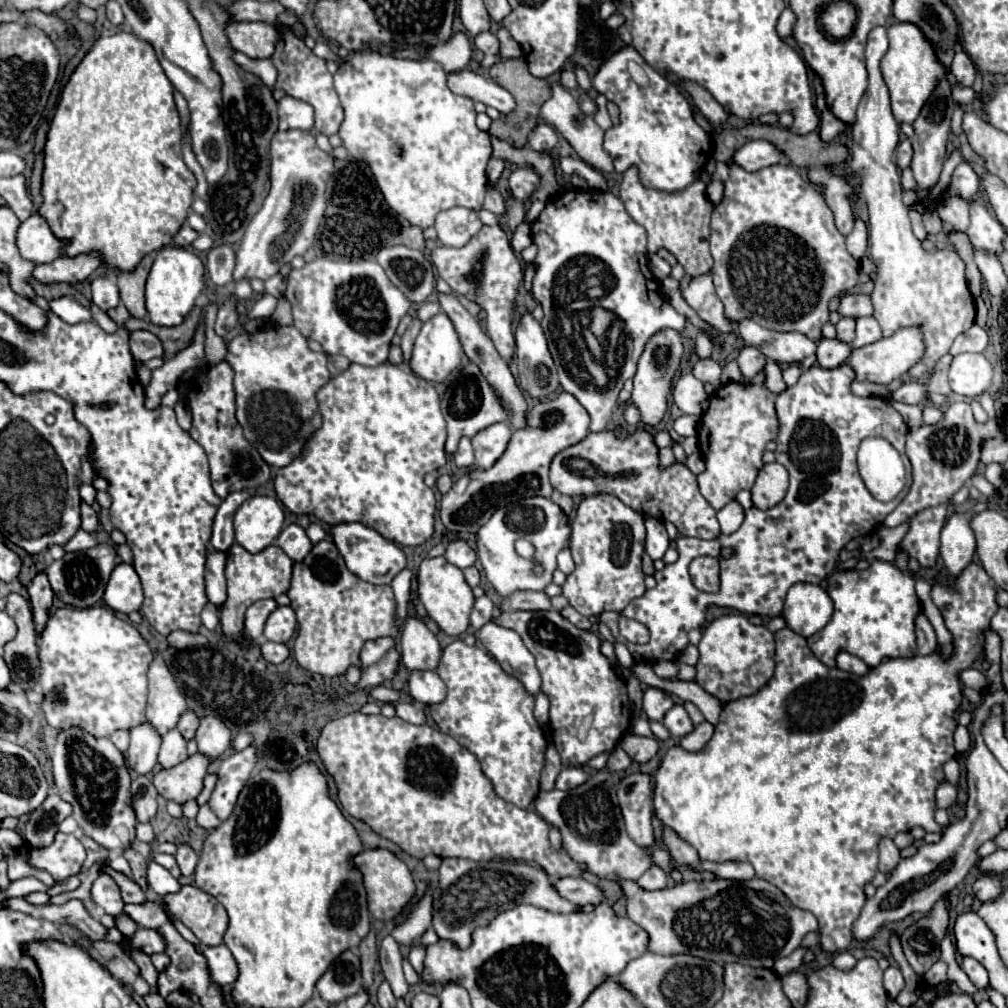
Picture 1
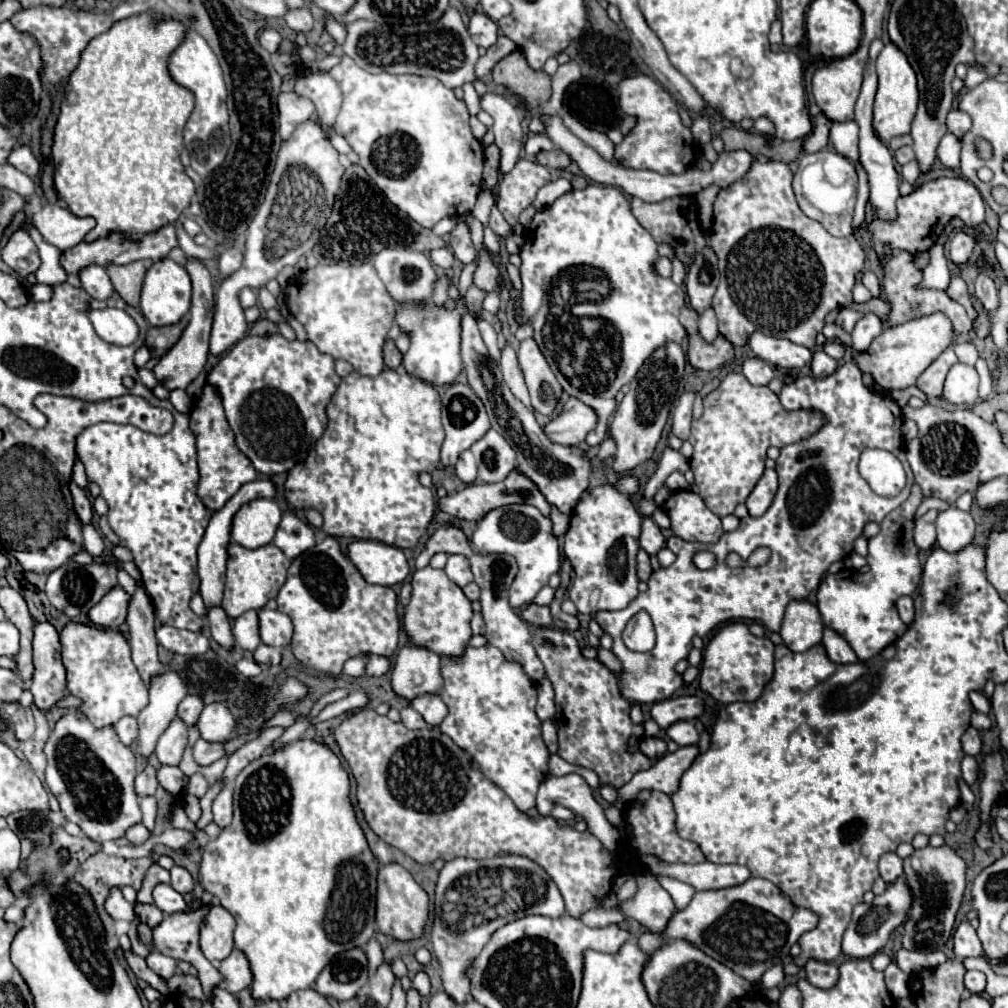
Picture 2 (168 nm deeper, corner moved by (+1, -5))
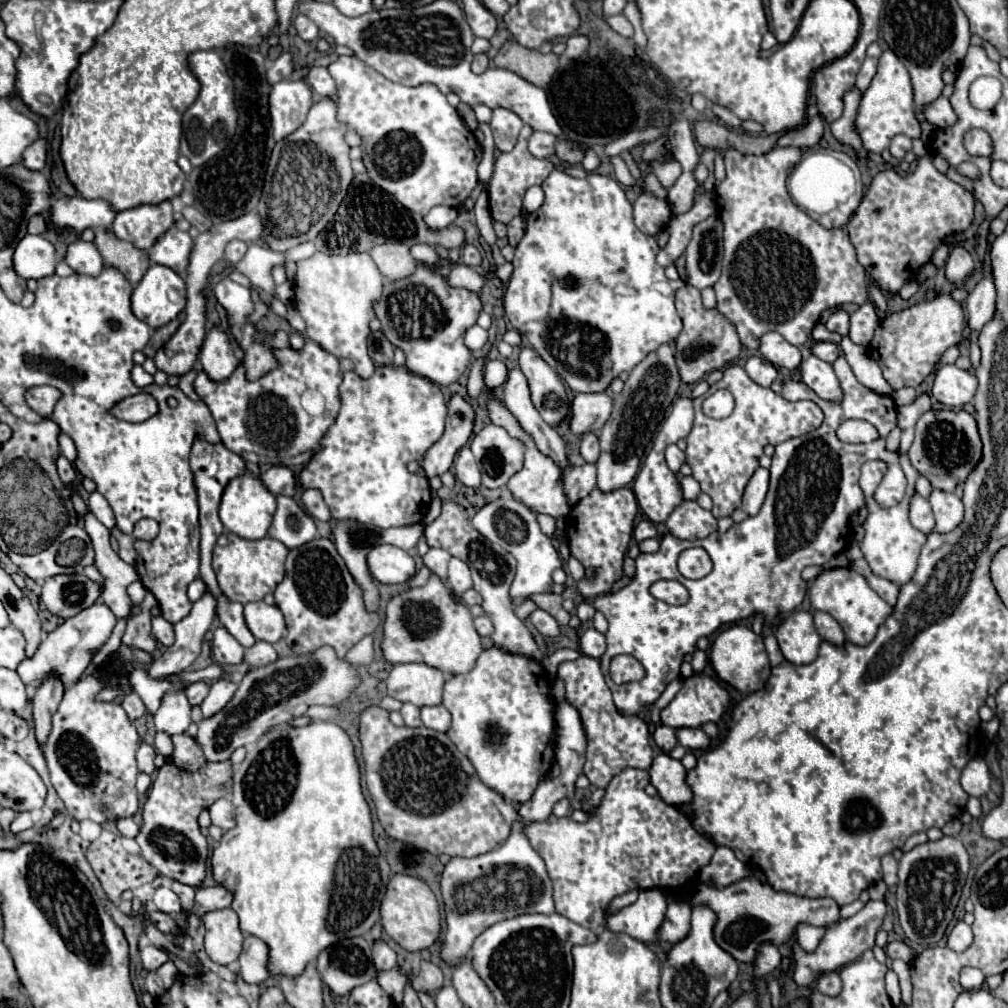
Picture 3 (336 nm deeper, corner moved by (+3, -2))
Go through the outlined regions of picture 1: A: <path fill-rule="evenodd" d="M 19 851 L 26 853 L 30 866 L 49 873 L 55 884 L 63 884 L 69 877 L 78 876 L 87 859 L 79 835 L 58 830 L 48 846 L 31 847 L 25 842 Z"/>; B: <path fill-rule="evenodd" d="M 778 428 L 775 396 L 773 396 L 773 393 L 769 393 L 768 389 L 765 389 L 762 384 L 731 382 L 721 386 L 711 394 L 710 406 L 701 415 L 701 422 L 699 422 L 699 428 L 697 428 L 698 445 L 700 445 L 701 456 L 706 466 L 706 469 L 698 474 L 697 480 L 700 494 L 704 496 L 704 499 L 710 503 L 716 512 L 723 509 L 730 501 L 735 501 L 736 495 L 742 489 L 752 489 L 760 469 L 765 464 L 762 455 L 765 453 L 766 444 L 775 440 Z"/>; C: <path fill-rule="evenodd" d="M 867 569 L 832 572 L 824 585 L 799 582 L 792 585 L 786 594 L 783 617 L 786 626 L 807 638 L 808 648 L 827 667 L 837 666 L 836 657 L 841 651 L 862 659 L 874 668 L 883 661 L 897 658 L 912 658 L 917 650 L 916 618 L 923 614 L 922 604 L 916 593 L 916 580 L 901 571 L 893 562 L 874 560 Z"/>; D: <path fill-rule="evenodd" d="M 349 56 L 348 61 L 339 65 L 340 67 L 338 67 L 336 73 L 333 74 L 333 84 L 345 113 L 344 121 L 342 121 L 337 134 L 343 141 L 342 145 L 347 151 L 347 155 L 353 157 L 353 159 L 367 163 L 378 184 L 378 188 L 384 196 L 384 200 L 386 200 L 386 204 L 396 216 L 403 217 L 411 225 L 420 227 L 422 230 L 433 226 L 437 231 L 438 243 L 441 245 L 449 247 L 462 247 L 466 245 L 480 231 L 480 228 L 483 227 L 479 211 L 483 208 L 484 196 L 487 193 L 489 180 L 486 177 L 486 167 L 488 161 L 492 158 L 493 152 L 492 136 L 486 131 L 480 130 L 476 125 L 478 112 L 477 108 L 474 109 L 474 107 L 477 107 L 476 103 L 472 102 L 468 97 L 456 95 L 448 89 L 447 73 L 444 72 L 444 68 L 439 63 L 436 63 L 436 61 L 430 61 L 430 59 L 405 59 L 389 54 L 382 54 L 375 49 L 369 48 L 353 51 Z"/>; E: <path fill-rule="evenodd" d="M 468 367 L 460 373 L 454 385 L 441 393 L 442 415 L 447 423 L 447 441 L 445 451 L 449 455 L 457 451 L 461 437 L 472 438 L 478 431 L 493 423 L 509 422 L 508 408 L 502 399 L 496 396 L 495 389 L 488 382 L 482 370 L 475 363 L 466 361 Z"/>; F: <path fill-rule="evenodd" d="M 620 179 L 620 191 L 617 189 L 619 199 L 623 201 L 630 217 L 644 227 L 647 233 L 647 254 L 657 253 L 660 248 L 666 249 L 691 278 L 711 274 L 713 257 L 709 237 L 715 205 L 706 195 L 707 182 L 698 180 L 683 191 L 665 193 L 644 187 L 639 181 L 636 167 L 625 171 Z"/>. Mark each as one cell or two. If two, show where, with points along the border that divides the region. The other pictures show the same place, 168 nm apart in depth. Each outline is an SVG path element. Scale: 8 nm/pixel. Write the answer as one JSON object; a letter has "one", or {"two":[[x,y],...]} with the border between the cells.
{"A":"one","B":"one","C":{"two":[[824,585],[824,590],[833,603],[833,613],[820,630],[806,637]]},"D":{"two":[[478,212],[472,208],[459,205],[452,206],[441,210],[434,217],[434,225]]},"E":"one","F":"one"}

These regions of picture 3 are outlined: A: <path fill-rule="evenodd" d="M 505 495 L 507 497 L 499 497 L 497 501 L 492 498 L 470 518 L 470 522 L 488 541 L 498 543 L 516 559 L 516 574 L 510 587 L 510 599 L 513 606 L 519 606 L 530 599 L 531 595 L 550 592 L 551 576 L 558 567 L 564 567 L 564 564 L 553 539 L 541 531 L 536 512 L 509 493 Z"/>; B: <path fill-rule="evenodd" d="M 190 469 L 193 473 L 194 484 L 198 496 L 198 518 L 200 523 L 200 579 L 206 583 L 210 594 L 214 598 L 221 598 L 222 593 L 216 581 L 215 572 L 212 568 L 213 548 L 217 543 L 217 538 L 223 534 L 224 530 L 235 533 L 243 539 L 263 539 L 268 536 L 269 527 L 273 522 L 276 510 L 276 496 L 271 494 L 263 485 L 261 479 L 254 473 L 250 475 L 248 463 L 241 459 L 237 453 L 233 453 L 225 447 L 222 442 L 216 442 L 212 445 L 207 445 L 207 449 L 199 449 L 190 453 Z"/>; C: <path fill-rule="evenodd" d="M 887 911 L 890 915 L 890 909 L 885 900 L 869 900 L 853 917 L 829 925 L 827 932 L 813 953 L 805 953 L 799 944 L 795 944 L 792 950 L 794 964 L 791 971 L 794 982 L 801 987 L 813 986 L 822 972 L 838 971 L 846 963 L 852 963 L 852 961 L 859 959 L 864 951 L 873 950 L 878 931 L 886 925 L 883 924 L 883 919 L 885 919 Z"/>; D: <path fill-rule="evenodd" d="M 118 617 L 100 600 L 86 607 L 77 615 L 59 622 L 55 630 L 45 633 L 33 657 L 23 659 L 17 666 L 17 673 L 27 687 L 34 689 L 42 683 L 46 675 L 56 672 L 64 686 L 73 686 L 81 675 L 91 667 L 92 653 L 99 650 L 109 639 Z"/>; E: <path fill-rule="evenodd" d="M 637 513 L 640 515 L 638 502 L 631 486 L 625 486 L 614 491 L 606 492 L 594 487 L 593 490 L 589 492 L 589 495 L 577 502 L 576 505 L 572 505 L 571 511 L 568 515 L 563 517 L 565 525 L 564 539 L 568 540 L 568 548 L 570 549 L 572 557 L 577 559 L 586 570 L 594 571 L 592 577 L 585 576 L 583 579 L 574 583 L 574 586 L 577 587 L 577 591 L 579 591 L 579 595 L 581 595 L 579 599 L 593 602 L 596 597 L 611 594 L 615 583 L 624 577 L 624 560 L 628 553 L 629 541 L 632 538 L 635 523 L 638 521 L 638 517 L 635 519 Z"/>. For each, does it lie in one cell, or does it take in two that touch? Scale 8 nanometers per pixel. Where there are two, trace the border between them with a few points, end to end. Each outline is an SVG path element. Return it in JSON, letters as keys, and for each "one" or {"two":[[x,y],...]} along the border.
{"A":"one","B":{"two":[[247,471],[236,476],[222,492],[218,507],[218,517],[224,529]]},"C":"one","D":"one","E":"one"}

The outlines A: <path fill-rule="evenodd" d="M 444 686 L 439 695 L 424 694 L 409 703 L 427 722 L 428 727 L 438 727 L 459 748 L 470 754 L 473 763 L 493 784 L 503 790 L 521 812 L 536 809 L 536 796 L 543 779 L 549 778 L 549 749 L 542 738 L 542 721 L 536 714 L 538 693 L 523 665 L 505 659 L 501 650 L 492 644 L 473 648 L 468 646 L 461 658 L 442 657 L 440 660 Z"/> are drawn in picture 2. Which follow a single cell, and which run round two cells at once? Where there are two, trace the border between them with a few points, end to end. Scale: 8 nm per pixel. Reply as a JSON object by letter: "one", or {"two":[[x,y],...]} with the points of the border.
{"A":{"two":[[439,695],[446,706],[447,713],[438,727]]}}

